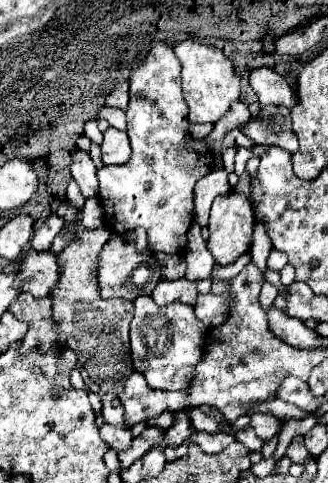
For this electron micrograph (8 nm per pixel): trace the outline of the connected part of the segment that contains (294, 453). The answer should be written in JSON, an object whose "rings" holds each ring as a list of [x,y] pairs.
{"rings":[[[294,437],[286,455],[292,459],[292,463],[306,463],[308,459],[312,459],[312,455],[308,453],[308,449],[304,447],[304,439],[302,437]]]}

